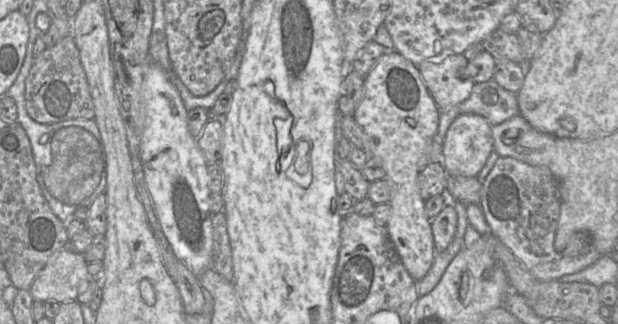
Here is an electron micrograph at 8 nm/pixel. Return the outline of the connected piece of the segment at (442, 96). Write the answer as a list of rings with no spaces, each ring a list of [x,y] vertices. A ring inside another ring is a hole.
[[[463,54],[449,55],[442,61],[425,61],[418,66],[421,77],[438,109],[450,109],[467,100],[475,85],[473,79],[461,79],[459,72],[468,65]]]

